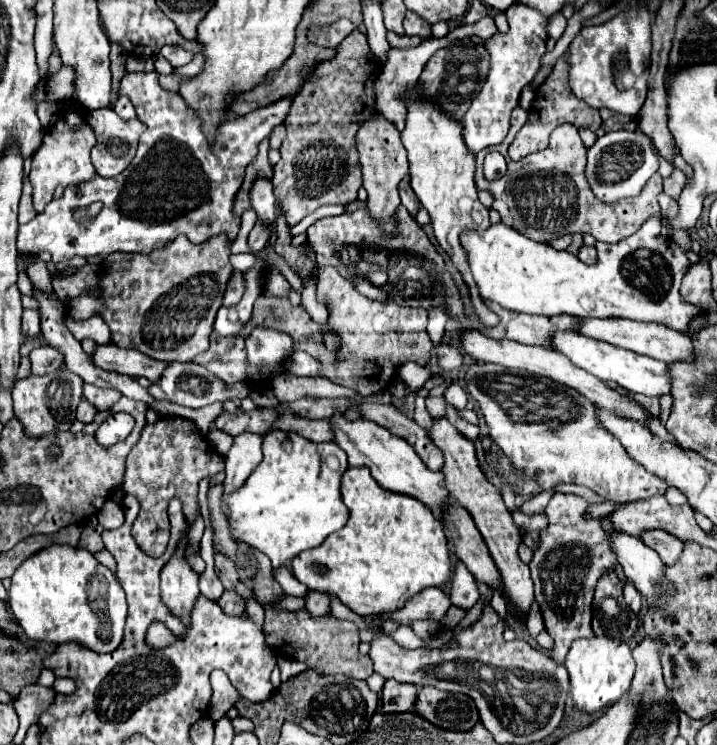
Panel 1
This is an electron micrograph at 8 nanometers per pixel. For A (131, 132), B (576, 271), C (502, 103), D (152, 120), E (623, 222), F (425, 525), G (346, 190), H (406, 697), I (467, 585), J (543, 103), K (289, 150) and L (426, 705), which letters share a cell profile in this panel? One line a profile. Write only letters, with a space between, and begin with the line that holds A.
A
B
C
D
E
F
G K
H
I
J
L

